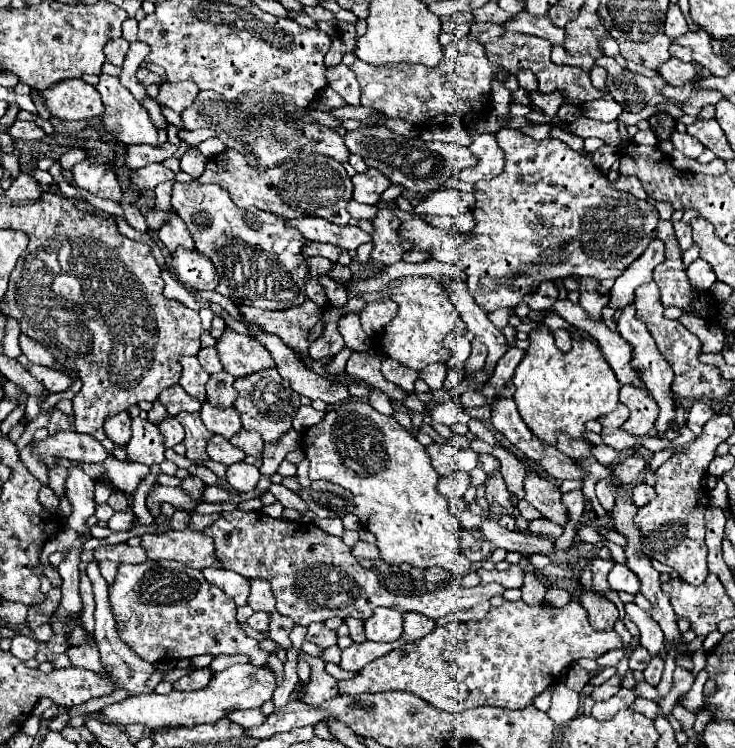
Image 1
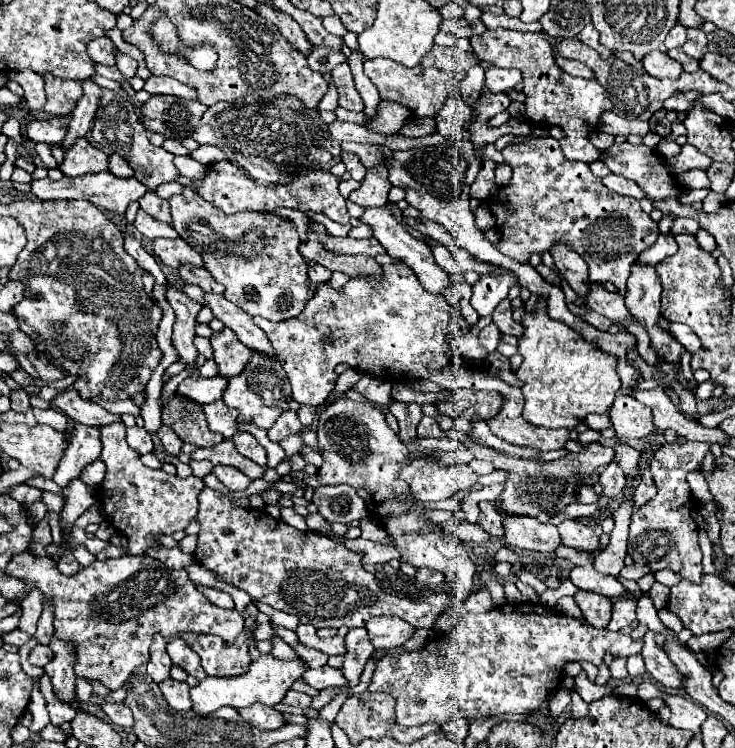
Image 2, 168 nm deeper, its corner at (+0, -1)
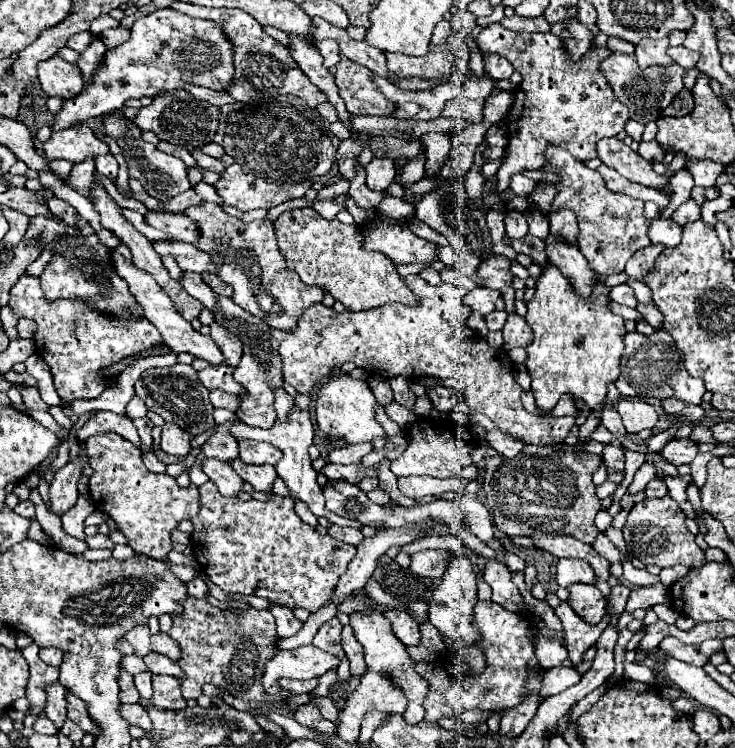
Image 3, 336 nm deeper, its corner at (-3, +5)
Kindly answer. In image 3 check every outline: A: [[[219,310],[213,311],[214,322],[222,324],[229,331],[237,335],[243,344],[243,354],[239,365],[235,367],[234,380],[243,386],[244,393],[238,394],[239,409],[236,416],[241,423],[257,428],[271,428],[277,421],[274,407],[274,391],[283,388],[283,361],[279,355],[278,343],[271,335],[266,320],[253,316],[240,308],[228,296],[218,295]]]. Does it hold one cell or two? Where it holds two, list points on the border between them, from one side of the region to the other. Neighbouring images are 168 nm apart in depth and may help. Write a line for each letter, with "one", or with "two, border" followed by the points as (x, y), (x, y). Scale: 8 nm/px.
A: one

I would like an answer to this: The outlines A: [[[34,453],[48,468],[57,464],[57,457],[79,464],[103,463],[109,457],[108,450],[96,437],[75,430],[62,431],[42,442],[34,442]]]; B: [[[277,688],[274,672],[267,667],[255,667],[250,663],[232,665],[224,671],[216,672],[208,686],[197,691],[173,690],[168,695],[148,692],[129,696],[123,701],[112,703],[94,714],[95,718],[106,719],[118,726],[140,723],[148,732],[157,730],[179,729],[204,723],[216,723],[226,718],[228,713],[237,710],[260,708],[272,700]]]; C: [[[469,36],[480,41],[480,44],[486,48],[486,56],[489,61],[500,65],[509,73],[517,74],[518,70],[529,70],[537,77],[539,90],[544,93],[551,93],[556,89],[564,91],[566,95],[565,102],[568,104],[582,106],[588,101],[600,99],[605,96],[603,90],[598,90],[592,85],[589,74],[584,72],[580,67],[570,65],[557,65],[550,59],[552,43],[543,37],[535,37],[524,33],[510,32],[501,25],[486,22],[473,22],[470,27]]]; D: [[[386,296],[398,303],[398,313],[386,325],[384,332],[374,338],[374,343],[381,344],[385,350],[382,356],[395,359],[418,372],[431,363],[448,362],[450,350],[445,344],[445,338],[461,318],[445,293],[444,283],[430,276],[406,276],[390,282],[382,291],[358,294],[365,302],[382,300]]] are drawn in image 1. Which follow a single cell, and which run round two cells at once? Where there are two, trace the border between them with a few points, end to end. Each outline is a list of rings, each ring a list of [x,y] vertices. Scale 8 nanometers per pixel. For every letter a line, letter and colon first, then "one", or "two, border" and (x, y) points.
A: one
B: one
C: one
D: one

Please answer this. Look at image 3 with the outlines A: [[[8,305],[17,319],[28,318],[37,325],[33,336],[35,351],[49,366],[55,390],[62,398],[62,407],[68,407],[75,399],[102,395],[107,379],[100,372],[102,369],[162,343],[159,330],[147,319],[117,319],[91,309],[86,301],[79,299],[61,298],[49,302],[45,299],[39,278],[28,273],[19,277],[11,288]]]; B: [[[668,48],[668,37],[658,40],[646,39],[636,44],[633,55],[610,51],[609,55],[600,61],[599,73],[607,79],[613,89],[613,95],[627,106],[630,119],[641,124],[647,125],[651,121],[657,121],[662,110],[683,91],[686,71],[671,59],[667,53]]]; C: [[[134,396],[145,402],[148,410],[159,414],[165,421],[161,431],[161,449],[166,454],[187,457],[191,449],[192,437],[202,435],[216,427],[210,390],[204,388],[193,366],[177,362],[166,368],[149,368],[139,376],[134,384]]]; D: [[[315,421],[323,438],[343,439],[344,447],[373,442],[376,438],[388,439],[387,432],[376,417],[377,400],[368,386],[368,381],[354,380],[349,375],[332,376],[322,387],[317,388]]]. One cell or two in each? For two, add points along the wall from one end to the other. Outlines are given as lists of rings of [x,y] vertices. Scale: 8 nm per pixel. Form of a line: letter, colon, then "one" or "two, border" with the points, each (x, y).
A: one
B: two, border (633, 54), (640, 66), (675, 65)
C: two, border (165, 423), (176, 423), (192, 436)
D: one

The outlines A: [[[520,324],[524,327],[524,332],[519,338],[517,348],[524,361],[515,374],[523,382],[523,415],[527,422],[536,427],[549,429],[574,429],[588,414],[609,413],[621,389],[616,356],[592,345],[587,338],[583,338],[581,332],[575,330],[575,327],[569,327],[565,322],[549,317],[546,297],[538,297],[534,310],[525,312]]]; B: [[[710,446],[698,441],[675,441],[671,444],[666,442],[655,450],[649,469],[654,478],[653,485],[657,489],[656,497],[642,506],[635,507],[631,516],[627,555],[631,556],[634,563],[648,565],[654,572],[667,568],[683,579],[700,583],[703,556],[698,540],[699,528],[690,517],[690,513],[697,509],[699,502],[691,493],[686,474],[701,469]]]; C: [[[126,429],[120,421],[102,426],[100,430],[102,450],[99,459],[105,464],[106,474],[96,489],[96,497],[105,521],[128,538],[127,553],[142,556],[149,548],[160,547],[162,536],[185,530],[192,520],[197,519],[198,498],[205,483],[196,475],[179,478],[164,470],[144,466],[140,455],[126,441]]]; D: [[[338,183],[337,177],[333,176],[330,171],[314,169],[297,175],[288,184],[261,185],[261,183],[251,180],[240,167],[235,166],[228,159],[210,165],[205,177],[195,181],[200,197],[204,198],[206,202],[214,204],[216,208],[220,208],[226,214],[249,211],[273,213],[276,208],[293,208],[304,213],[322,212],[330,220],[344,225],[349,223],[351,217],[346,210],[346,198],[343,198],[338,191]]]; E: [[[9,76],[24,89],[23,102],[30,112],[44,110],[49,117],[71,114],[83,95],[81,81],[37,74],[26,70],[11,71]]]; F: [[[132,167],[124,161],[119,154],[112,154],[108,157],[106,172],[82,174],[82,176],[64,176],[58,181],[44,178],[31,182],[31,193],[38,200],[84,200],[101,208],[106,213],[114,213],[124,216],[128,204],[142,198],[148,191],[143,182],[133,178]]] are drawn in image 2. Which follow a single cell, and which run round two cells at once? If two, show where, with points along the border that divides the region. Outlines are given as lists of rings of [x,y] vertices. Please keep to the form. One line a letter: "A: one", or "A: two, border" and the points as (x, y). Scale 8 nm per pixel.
A: one
B: one
C: one
D: one
E: two, border (42, 75), (43, 90), (45, 92), (43, 108)
F: two, border (106, 171), (117, 177), (132, 177)

